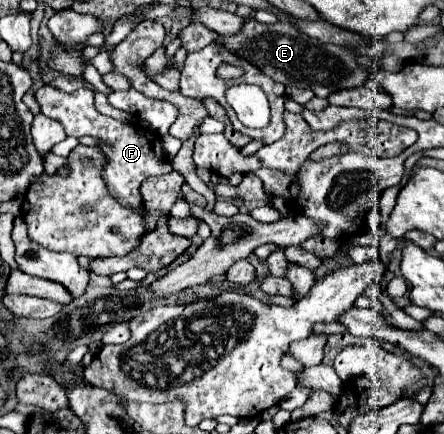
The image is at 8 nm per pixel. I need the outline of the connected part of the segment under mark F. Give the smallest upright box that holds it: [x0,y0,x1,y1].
[34,85,172,203]

